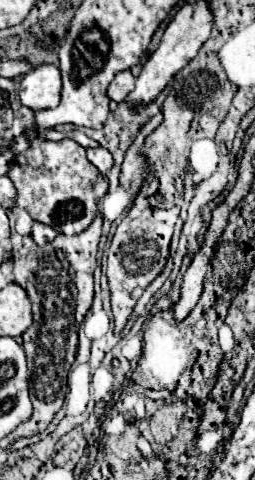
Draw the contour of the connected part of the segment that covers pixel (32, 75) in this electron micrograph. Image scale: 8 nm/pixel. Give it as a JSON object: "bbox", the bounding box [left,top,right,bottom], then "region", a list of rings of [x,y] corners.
{"bbox":[19,64,61,112],"region":[[[39,64],[29,70],[19,86],[21,102],[33,112],[55,108],[61,100],[61,74],[53,64]]]}

